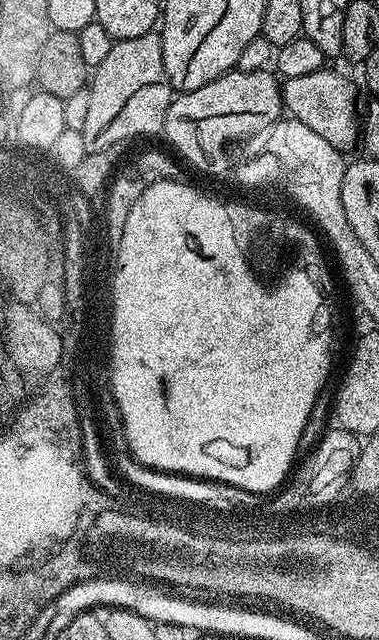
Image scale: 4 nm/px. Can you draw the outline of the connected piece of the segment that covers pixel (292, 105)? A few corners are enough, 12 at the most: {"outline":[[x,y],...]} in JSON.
{"outline":[[323,68],[281,83],[291,119],[349,151],[360,142],[354,86]]}

